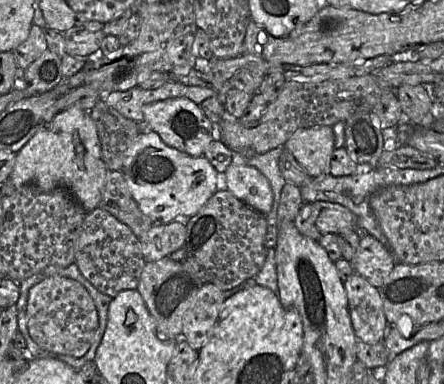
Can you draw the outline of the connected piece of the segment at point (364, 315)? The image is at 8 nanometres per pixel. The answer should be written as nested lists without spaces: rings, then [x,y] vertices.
[[[355,272],[344,283],[344,288],[358,341],[367,344],[383,342],[388,322],[379,289]]]

